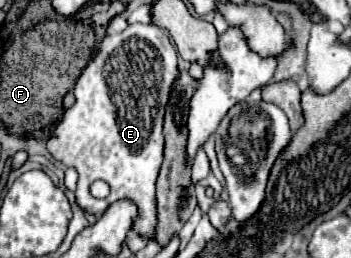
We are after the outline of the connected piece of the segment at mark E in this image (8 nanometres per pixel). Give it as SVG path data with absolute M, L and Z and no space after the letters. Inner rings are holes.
M133 23L123 33L105 35L95 59L83 69L75 83L75 105L65 109L55 123L51 137L47 139L47 151L67 167L75 167L79 183L75 189L77 205L89 213L101 215L117 199L133 199L139 207L139 217L133 225L137 235L153 235L155 225L155 181L163 161L163 113L169 99L171 85L177 77L177 51L169 41L169 35L157 25ZM103 179L109 183L111 193L107 199L95 199L89 193L93 181Z

